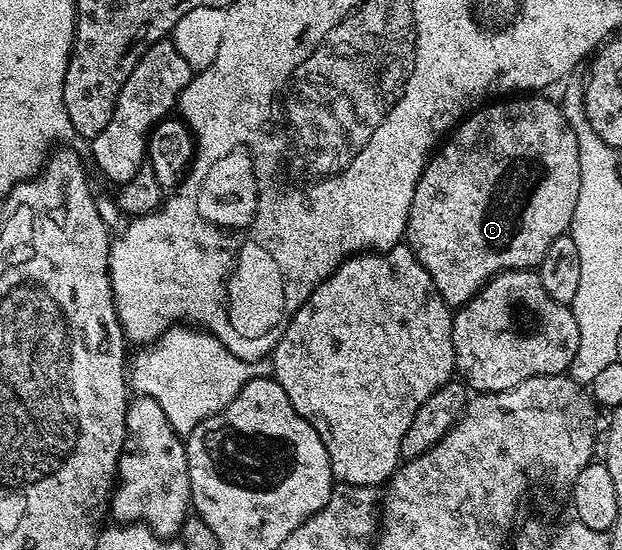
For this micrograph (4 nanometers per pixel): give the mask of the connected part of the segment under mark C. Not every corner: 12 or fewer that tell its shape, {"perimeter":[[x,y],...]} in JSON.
{"perimeter":[[530,93],[430,156],[404,239],[451,309],[569,232],[580,149]]}

